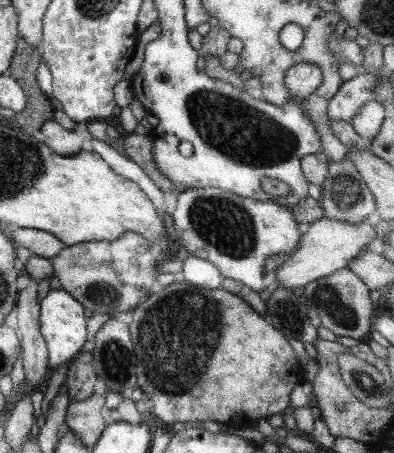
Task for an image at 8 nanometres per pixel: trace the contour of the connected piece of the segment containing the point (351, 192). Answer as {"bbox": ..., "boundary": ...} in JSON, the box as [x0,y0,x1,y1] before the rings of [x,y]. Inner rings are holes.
{"bbox":[319,153,376,224],"boundary":[[[346,153],[341,161],[328,160],[327,162],[327,173],[320,185],[319,198],[323,217],[352,224],[366,220],[376,208],[374,197],[355,169],[349,154]]]}

